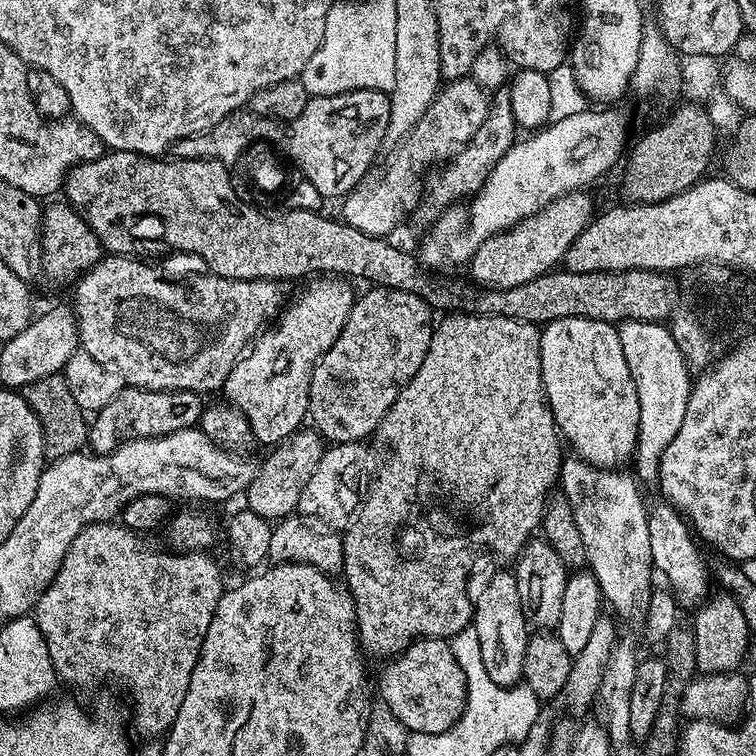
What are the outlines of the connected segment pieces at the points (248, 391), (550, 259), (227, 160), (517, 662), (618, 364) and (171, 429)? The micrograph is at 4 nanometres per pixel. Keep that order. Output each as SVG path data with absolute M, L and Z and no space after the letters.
M324 274L312 278L303 285L304 293L296 301L289 303L281 311L278 319L267 330L257 335L250 351L241 356L230 370L222 392L227 403L233 404L252 423L252 435L267 446L275 446L292 435L305 423L308 416L308 399L310 398L310 382L316 369L316 362L334 346L342 326L346 326L346 318L354 303L354 291L347 279L333 278Z
M584 190L568 192L514 227L491 236L469 261L471 279L482 288L510 289L557 267L594 215L588 194Z
M363 88L333 96L311 97L306 102L306 110L302 110L302 114L298 114L298 118L287 122L267 120L247 110L237 110L204 132L182 138L176 144L171 145L170 152L173 157L182 160L217 160L219 164L232 166L235 165L236 159L248 149L248 145L257 142L271 144L279 149L289 161L292 159L296 163L297 170L301 172L299 175L312 183L314 190L318 190L321 198L328 198L328 196L343 198L369 175L368 167L379 154L380 147L386 144L389 122L388 93L379 92L373 88Z
M511 571L494 573L488 585L481 590L480 597L475 597L471 627L478 634L478 650L482 650L482 666L486 666L486 674L490 674L490 678L503 688L521 683L522 658L526 656L530 625L522 614L522 606L518 602L518 582Z
M562 318L543 325L540 334L539 356L542 358L544 396L556 420L563 439L575 455L595 468L616 468L633 459L640 425L638 390L622 353L619 329L597 319Z
M126 386L102 410L91 417L88 429L87 447L93 453L112 452L119 444L127 440L141 440L174 434L178 430L186 430L199 425L200 416L206 407L198 392L163 392L149 388Z

